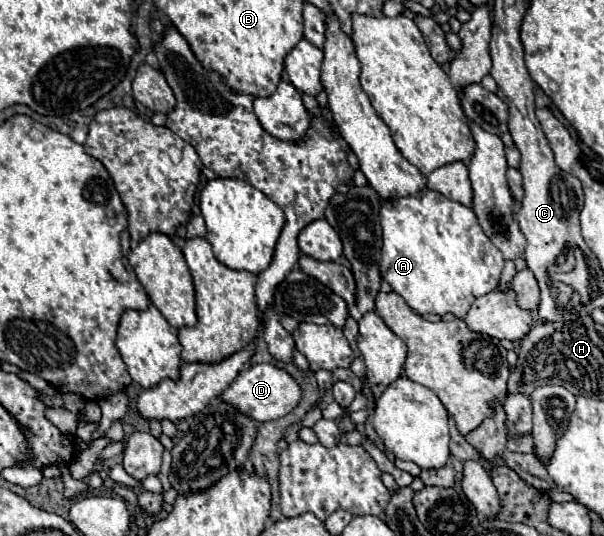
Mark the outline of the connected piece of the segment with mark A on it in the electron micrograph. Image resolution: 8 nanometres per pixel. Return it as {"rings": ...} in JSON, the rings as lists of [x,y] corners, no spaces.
{"rings":[[[422,189],[420,195],[382,201],[380,223],[380,275],[414,313],[452,313],[464,319],[474,299],[498,285],[504,267],[502,253],[478,227],[478,219],[470,207],[462,207],[436,191]]]}

